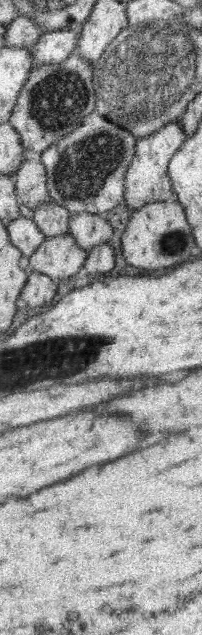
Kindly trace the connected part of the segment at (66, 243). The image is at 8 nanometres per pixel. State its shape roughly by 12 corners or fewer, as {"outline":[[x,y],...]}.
{"outline":[[70,233],[47,237],[30,257],[32,271],[74,279],[89,251]]}

